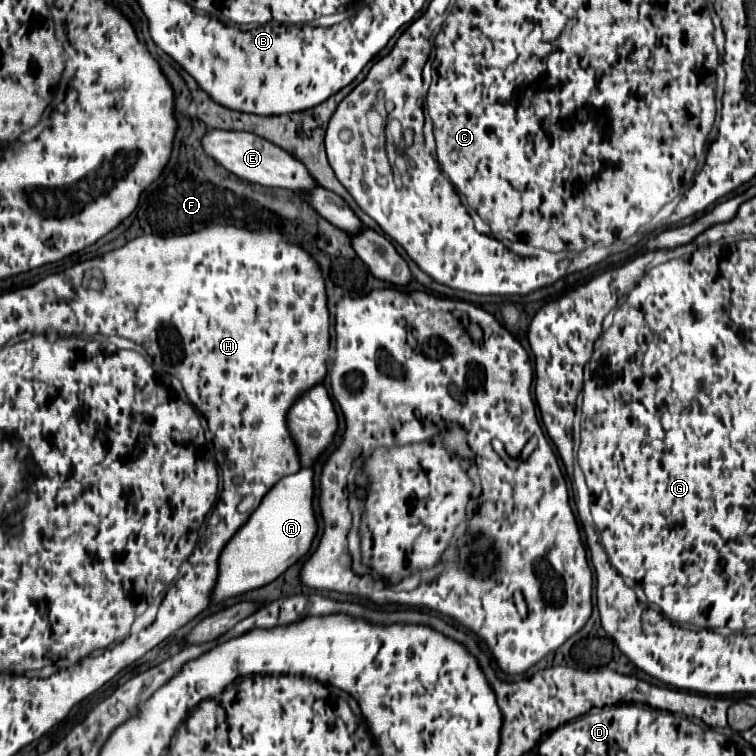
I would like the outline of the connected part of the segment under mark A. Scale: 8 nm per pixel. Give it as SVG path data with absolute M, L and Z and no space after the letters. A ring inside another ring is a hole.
M301 469L283 477L253 511L249 521L225 545L219 561L219 577L209 593L211 603L243 595L275 581L287 567L299 561L311 547L317 523L313 513L313 471Z

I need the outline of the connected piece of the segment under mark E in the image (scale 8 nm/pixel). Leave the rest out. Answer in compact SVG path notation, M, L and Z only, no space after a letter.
M207 129L207 133L203 135L201 145L203 145L205 155L213 157L219 165L229 169L229 173L237 175L239 179L259 183L259 185L265 185L265 187L285 187L285 189L291 189L295 193L299 193L301 189L315 187L315 179L307 173L303 163L299 163L295 157L291 157L281 147L269 143L267 139L257 137L255 133Z

